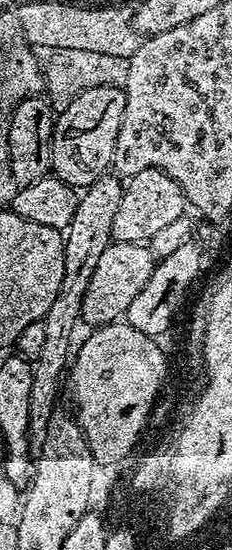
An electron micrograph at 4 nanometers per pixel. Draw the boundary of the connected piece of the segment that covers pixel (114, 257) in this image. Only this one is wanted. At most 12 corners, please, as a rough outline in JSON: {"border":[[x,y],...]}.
{"border":[[111,242],[81,322],[119,322],[154,272],[149,246]]}

